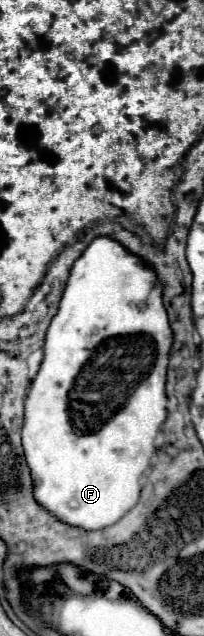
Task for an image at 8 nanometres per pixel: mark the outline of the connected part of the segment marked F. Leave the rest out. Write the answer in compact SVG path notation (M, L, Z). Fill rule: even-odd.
M97 236L87 250L75 260L71 268L71 276L67 280L67 286L61 296L59 310L55 318L51 320L45 336L45 356L39 366L39 372L31 384L31 390L25 400L25 414L23 414L23 428L21 428L21 442L23 442L23 452L27 466L31 470L33 478L33 498L49 510L55 518L61 518L61 522L69 526L77 526L83 530L101 530L117 520L121 520L139 500L139 490L141 490L141 476L149 470L149 460L155 454L155 436L159 434L165 418L167 418L167 394L165 394L165 372L167 372L167 362L169 362L169 350L173 342L173 332L169 328L169 320L163 308L163 298L161 298L163 286L157 280L157 274L153 266L145 264L139 256L127 252L119 242L111 240L109 236Z

